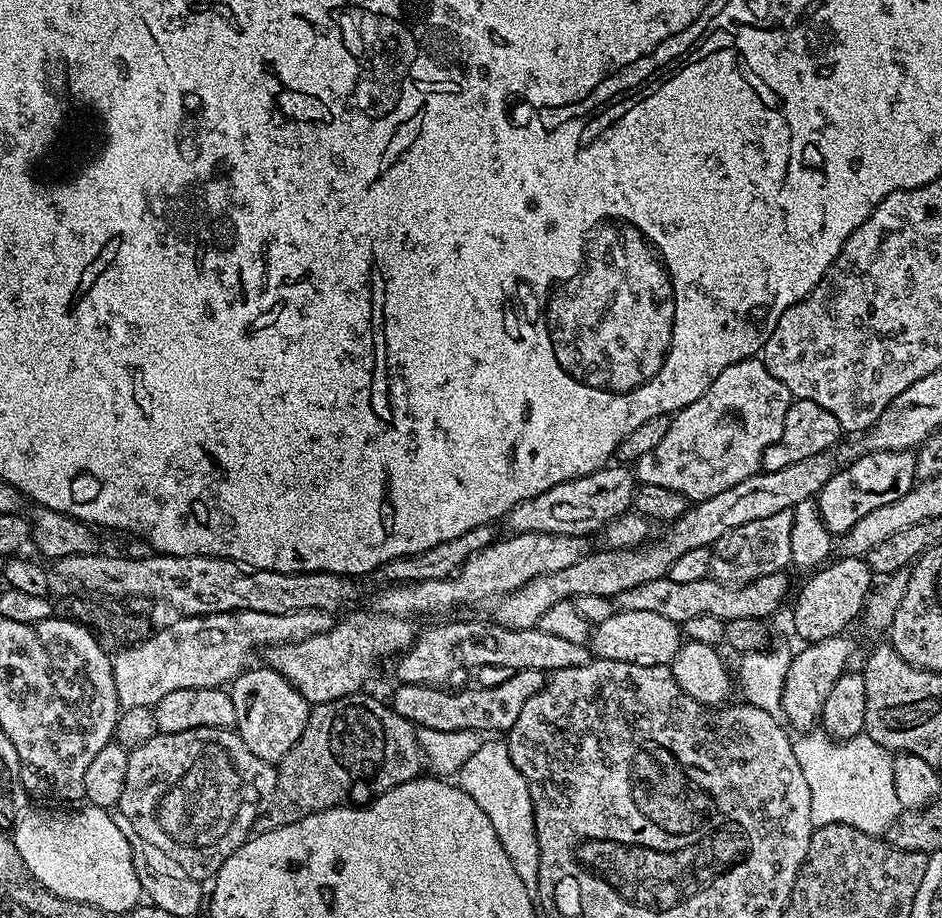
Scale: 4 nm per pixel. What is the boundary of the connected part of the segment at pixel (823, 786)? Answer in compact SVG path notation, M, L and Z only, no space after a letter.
M808 730L794 740L794 754L806 774L806 786L810 786L810 818L813 825L845 824L854 826L872 836L887 833L902 811L894 788L895 766L888 749L878 746L874 738L861 734L849 740L833 740L823 730Z

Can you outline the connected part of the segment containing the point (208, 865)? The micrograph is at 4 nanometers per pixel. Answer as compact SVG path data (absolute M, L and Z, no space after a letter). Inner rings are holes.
M195 728L178 734L157 732L150 742L128 753L126 786L122 786L118 812L134 826L141 841L144 839L162 855L177 860L184 867L181 868L183 875L204 882L215 877L222 862L250 839L256 826L258 805L271 797L275 788L276 768L262 758L254 758L246 742L231 728Z

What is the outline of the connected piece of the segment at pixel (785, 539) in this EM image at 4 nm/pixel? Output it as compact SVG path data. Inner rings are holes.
M783 511L771 517L758 518L728 531L712 546L711 577L725 584L747 584L766 574L785 571L791 565L790 533L793 526L792 511Z

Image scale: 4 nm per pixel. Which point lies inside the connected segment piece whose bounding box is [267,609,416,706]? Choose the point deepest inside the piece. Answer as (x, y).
(331, 664)

